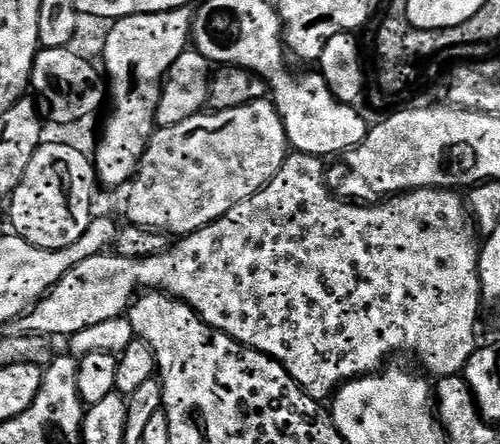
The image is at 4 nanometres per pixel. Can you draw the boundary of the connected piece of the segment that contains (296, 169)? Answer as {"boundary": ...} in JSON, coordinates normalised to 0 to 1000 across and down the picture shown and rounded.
{"boundary":[[[582,345],[570,369],[544,396],[544,405],[512,441],[472,459],[464,477],[440,486],[424,505],[400,514],[392,523],[358,534],[352,550],[338,563],[320,568],[320,577],[296,577],[288,586],[256,586],[238,581],[226,570],[194,572],[144,604],[116,637],[100,651],[92,669],[62,689],[42,716],[34,718],[32,743],[40,752],[80,752],[138,757],[152,748],[168,748],[168,739],[184,739],[184,730],[208,730],[212,721],[232,721],[258,700],[278,655],[322,658],[344,671],[360,671],[376,682],[394,707],[416,727],[426,743],[446,743],[464,757],[482,779],[500,779],[524,797],[562,815],[564,824],[592,856],[592,865],[610,887],[652,901],[674,881],[676,872],[706,860],[710,851],[730,851],[766,831],[770,806],[786,797],[830,797],[842,831],[854,845],[916,847],[930,836],[936,811],[960,777],[956,764],[956,696],[968,687],[964,642],[956,619],[960,579],[960,536],[952,525],[944,484],[922,435],[906,428],[822,428],[818,437],[782,441],[754,459],[710,459],[686,450],[674,435],[652,421],[652,392],[644,385],[646,358],[626,356],[620,347]]]}

